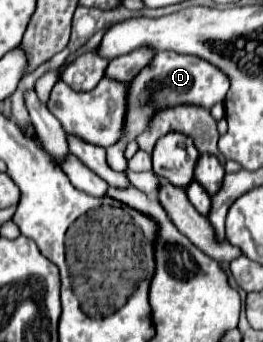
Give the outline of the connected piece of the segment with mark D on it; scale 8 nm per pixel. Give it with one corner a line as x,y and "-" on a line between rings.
158,52
154,56
154,62
146,66
138,74
138,78
132,80
130,94
128,94
128,114
126,114
126,134
118,144
112,148
106,148
106,164
116,170
124,172
126,170
126,142
134,140
146,122
150,122
150,114
158,110
158,106
174,106
174,102
198,102
200,106
212,108
216,102
222,102
226,96
226,90
230,88
230,78
216,68
214,64
198,58
198,56
184,56
178,52

